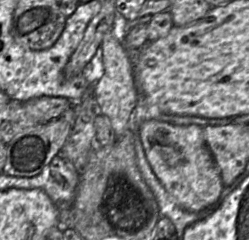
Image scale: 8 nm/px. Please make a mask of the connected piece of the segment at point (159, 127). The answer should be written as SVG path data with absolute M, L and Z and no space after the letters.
M147 120L140 124L138 137L153 172L177 205L190 212L200 212L219 200L224 186L202 127Z

